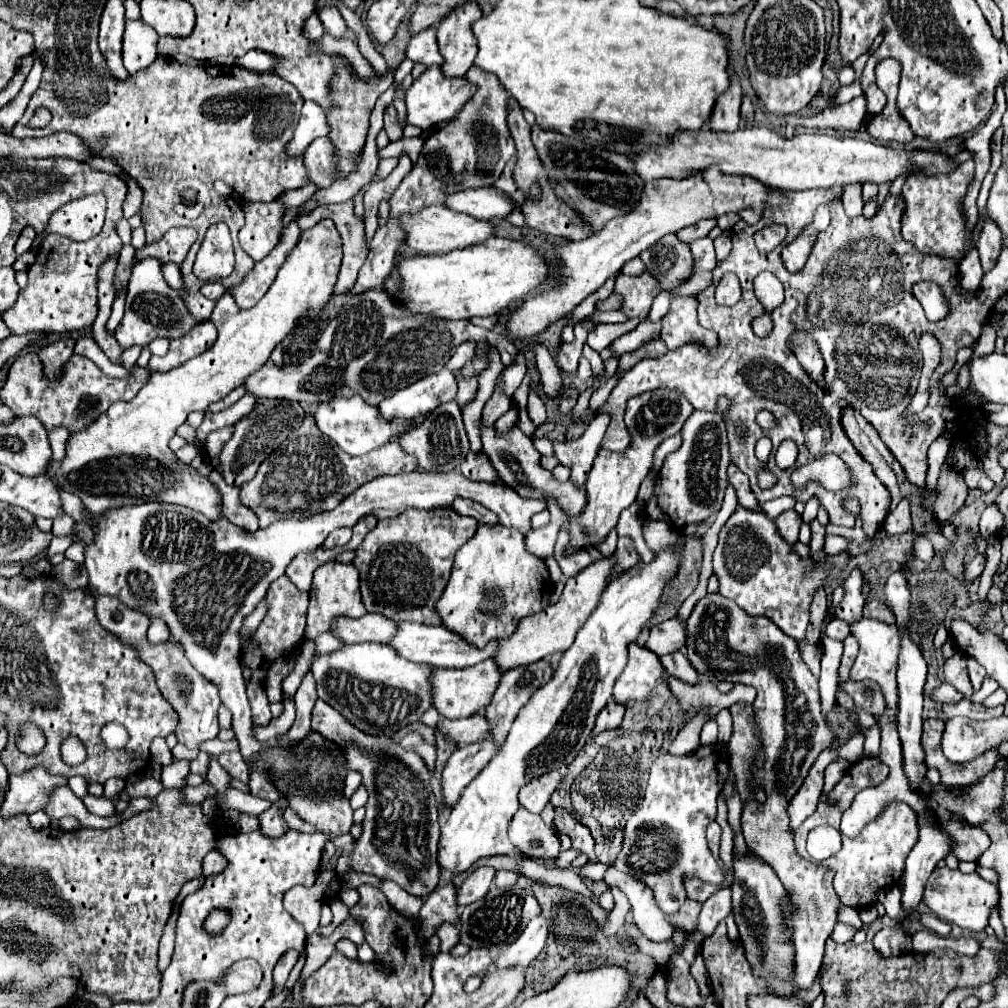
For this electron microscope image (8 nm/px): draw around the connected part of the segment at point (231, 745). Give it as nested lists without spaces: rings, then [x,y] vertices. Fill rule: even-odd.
[[[214,738],[214,740],[202,742],[202,744],[200,744],[200,752],[206,752],[206,746],[208,746],[208,752],[214,754],[214,756],[218,756],[218,754],[222,754],[222,752],[228,752],[228,750],[238,750],[238,742],[236,742],[236,740],[232,740],[232,742],[222,742],[222,740]]]

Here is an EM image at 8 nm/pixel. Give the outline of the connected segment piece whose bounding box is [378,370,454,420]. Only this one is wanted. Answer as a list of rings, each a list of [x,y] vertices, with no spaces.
[[[442,370],[438,374],[426,376],[408,388],[394,392],[390,398],[378,404],[380,418],[384,420],[414,420],[430,412],[430,408],[438,406],[438,400],[446,396],[454,388],[454,374],[450,370]]]

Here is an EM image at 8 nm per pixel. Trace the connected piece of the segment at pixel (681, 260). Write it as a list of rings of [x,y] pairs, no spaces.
[[[666,234],[658,244],[652,244],[642,252],[640,260],[646,272],[652,274],[664,292],[674,292],[694,274],[694,258],[690,244],[678,240],[676,234]]]

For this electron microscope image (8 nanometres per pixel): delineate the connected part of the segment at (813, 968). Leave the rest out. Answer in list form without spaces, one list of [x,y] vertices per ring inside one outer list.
[[[706,594],[696,608],[692,610],[688,618],[688,642],[686,642],[686,652],[692,662],[692,666],[706,676],[714,676],[718,680],[730,680],[730,682],[740,682],[740,684],[750,684],[758,690],[758,696],[753,702],[754,722],[758,722],[756,732],[760,740],[760,750],[754,754],[754,772],[750,786],[754,788],[764,788],[766,792],[766,802],[754,802],[748,800],[742,806],[742,832],[746,838],[748,848],[758,854],[762,860],[766,860],[774,872],[778,874],[780,882],[784,884],[790,902],[792,902],[792,926],[794,926],[794,946],[796,946],[796,980],[798,986],[808,990],[812,982],[816,980],[816,974],[822,966],[824,958],[824,944],[828,936],[832,934],[836,922],[838,922],[838,906],[840,900],[832,888],[832,878],[834,870],[824,868],[822,864],[814,864],[810,860],[804,860],[796,854],[794,850],[794,836],[790,834],[790,818],[786,814],[786,806],[792,800],[792,796],[800,790],[810,766],[818,758],[818,754],[824,748],[830,748],[838,738],[834,732],[830,732],[830,726],[822,714],[820,708],[820,694],[818,694],[818,678],[810,672],[810,668],[804,664],[798,644],[790,640],[772,620],[766,620],[766,616],[750,616],[738,604],[726,600],[724,596],[716,594]]]

